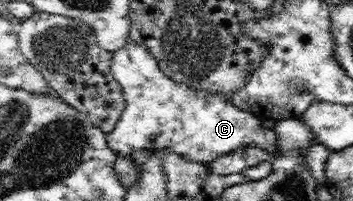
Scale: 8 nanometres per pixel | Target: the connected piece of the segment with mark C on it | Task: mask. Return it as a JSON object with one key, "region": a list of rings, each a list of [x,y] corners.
{"region":[[[131,40],[123,49],[117,50],[117,53],[112,53],[111,56],[111,71],[115,80],[121,85],[126,103],[115,128],[106,133],[106,141],[115,154],[130,156],[135,150],[167,149],[185,159],[209,165],[216,158],[244,146],[255,145],[267,151],[271,157],[276,153],[277,135],[273,129],[264,127],[260,118],[235,107],[230,97],[221,93],[207,93],[207,90],[195,90],[186,84],[177,84],[161,71],[157,59],[143,45]]]}

